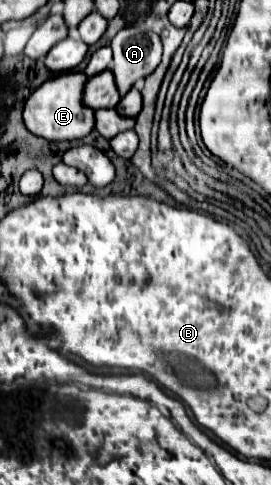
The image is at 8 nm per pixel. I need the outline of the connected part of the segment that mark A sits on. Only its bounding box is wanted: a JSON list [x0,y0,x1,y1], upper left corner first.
[111,28,161,96]

